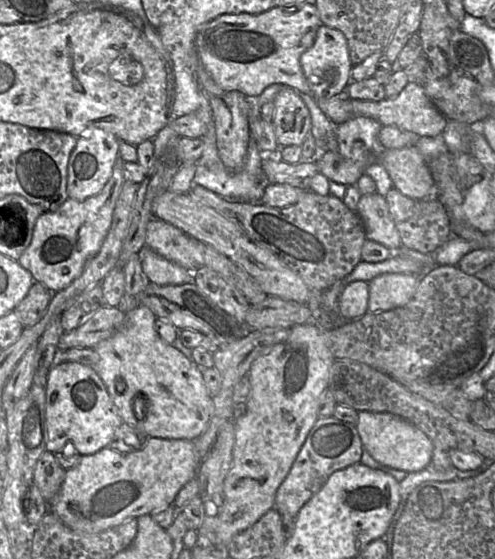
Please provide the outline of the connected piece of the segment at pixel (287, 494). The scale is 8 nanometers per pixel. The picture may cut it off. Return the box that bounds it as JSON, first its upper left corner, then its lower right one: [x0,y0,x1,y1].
[274,415,363,518]

